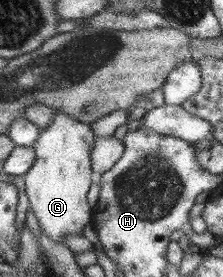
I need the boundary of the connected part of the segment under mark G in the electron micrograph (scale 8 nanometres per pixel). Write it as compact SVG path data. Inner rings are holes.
M54 110L54 117L50 123L46 123L44 129L38 130L38 137L32 143L34 150L34 163L24 174L24 186L26 187L27 201L30 202L32 213L38 220L40 232L47 235L50 241L64 245L63 235L80 235L82 227L90 221L90 205L86 203L86 193L90 187L90 149L94 143L94 135L90 131L90 124L76 121L68 115Z

